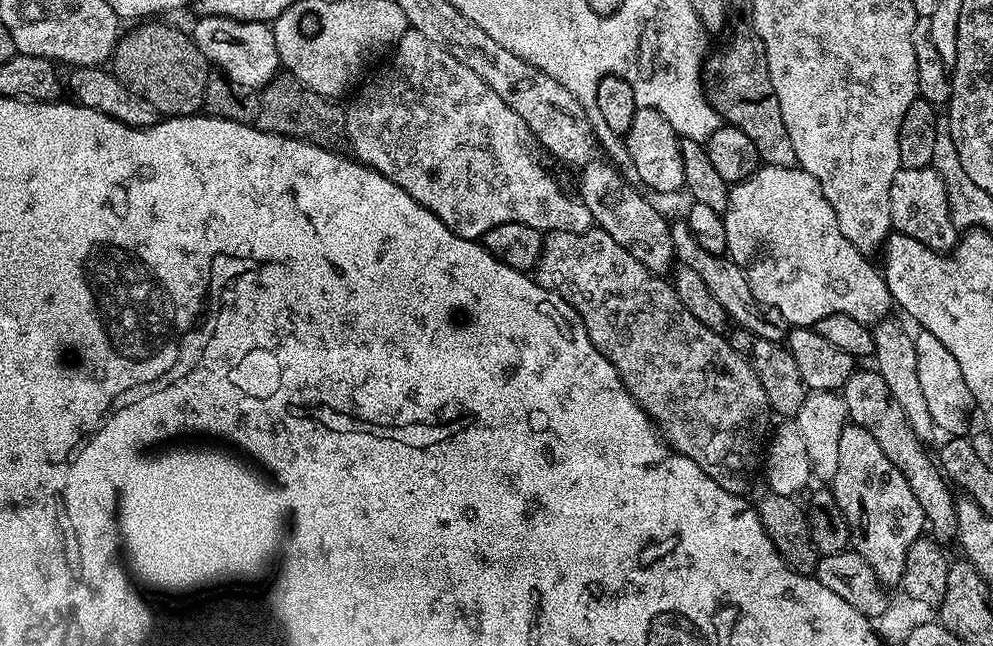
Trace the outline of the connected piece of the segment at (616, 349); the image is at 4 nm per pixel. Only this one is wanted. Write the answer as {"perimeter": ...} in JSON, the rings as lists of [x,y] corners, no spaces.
{"perimeter":[[[593,226],[582,234],[547,233],[534,278],[563,301],[578,320],[580,315],[579,323],[584,333],[612,363],[614,370],[618,370],[626,390],[656,425],[664,443],[673,452],[702,466],[722,490],[747,493],[756,476],[756,468],[758,472],[761,467],[762,449],[770,432],[766,390],[762,390],[762,382],[758,382],[751,363],[743,360],[721,333],[700,324],[679,301],[673,285],[663,275],[647,269],[600,227]]]}

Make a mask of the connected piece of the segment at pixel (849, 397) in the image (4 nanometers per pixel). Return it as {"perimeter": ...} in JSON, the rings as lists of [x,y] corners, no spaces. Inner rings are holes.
{"perimeter":[[[871,367],[863,368],[852,372],[842,389],[849,421],[855,427],[866,430],[866,434],[871,434],[874,442],[878,442],[878,447],[886,454],[886,458],[890,458],[890,462],[894,462],[894,466],[902,470],[902,478],[910,482],[910,490],[914,490],[914,498],[918,498],[918,506],[922,506],[927,527],[931,531],[933,528],[936,532],[955,533],[956,500],[954,495],[952,496],[953,489],[949,481],[942,475],[937,461],[928,457],[928,452],[924,449],[927,448],[925,441],[915,436],[902,407],[898,406],[894,395],[890,394],[885,379]]]}

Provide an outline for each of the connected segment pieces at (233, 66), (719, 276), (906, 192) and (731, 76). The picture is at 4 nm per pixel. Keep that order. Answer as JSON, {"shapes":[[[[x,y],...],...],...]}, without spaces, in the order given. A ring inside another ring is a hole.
{"shapes":[[[[200,16],[197,21],[197,24],[190,28],[190,35],[193,42],[198,46],[198,50],[202,50],[202,54],[213,69],[219,70],[238,86],[257,90],[265,88],[281,71],[282,65],[278,46],[274,42],[274,34],[268,24],[232,20],[228,16]]],[[[673,219],[671,230],[675,259],[693,269],[702,278],[702,281],[706,282],[707,289],[714,294],[714,298],[718,298],[722,310],[726,310],[729,321],[735,322],[739,327],[758,334],[762,338],[779,341],[785,339],[790,328],[789,324],[784,321],[782,314],[778,314],[778,310],[774,310],[766,302],[759,300],[754,294],[754,290],[750,290],[750,282],[746,278],[746,274],[734,261],[728,259],[727,255],[719,256],[710,254],[710,250],[702,250],[702,246],[698,246],[698,238],[694,238],[694,234],[690,234],[687,219]]],[[[900,168],[890,182],[890,218],[895,231],[914,238],[922,246],[935,252],[951,253],[958,239],[958,230],[950,218],[950,202],[946,196],[946,182],[935,168]]],[[[744,24],[733,30],[732,37],[717,52],[707,53],[702,69],[704,97],[723,123],[732,124],[750,137],[760,155],[761,165],[795,168],[794,146],[790,142],[786,122],[782,122],[782,106],[778,106],[774,82],[770,82],[766,46],[762,46],[762,38],[758,38],[755,28]]]]}

